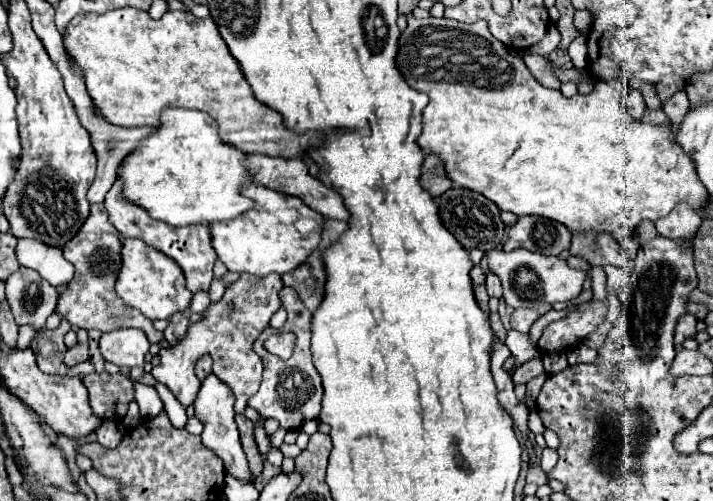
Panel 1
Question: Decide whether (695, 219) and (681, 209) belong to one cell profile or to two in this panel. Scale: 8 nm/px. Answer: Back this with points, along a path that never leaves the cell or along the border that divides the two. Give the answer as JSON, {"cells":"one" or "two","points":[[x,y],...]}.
{"cells":"one","points":[[688,217]]}

